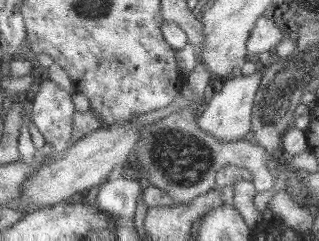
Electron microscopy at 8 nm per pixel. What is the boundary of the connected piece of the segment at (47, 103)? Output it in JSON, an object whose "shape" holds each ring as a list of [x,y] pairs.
{"shape":[[[41,81],[40,88],[36,92],[32,103],[31,120],[45,138],[45,141],[54,148],[54,152],[60,153],[70,148],[73,144],[71,139],[74,130],[74,112],[76,112],[76,104],[72,100],[72,91],[64,90],[56,82]]]}

